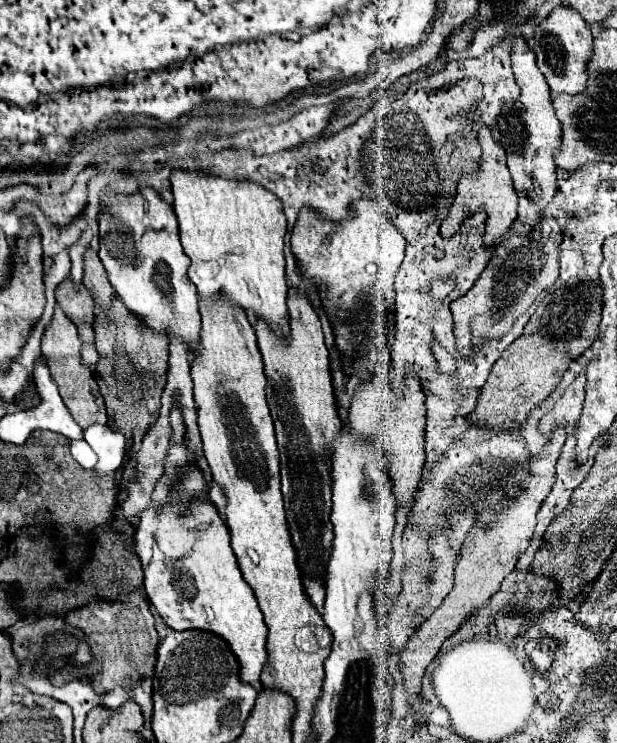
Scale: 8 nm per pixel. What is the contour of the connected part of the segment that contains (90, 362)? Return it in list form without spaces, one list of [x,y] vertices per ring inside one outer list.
[[[82,341],[82,361],[86,365],[86,369],[90,373],[96,373],[96,365],[98,365],[98,351],[92,343],[86,343]]]

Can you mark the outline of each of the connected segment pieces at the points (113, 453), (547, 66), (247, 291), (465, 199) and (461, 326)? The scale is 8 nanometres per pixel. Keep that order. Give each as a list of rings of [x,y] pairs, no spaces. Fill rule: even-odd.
[[[94,423],[84,431],[84,439],[98,455],[98,465],[96,465],[98,475],[108,475],[122,465],[126,437],[118,429]]]
[[[566,5],[556,7],[536,27],[534,49],[538,51],[536,53],[538,69],[546,77],[546,83],[550,85],[552,91],[558,91],[558,93],[582,93],[584,91],[586,63],[590,61],[590,53],[592,53],[592,33],[576,9],[566,7]]]
[[[172,169],[172,195],[174,211],[180,223],[180,241],[186,255],[192,259],[188,267],[190,281],[198,287],[198,295],[206,303],[214,303],[212,295],[226,293],[226,299],[238,303],[242,309],[252,311],[254,317],[266,319],[276,335],[288,335],[288,309],[286,291],[288,283],[284,279],[284,233],[286,217],[282,211],[282,201],[260,183],[222,179],[220,175],[198,169]]]
[[[482,125],[482,129],[478,131],[478,143],[482,147],[482,157],[478,161],[478,171],[474,175],[464,175],[458,181],[456,187],[456,195],[454,195],[454,203],[450,207],[448,217],[442,221],[440,227],[440,235],[442,237],[450,237],[454,235],[456,227],[460,227],[460,223],[464,219],[468,219],[478,205],[486,205],[488,211],[488,221],[486,221],[486,243],[496,243],[512,225],[512,221],[516,219],[516,207],[518,207],[518,195],[514,191],[512,179],[510,179],[510,171],[506,171],[506,159],[504,159],[504,147],[494,139],[492,131],[488,125]],[[458,223],[458,225],[456,225]]]
[[[540,217],[528,235],[508,237],[498,243],[486,271],[478,277],[474,287],[450,305],[460,353],[474,355],[478,345],[504,337],[516,319],[538,299],[538,295],[554,285],[560,269],[558,261],[562,237],[564,233],[554,217]]]

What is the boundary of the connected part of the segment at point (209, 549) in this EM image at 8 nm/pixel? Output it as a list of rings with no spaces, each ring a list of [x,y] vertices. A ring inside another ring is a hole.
[[[178,407],[172,409],[170,423],[174,433],[166,457],[166,475],[158,481],[152,495],[154,507],[142,513],[136,529],[136,551],[144,571],[144,589],[152,607],[158,609],[158,615],[168,627],[174,627],[174,631],[204,629],[222,637],[238,659],[240,679],[254,685],[268,659],[268,631],[262,611],[248,583],[240,575],[242,571],[230,547],[230,533],[218,517],[218,509],[204,499],[206,481],[202,469],[192,463],[190,451],[182,445],[184,423]],[[174,479],[178,479],[178,489],[192,497],[188,509],[184,509],[180,497],[174,503],[170,501]]]

